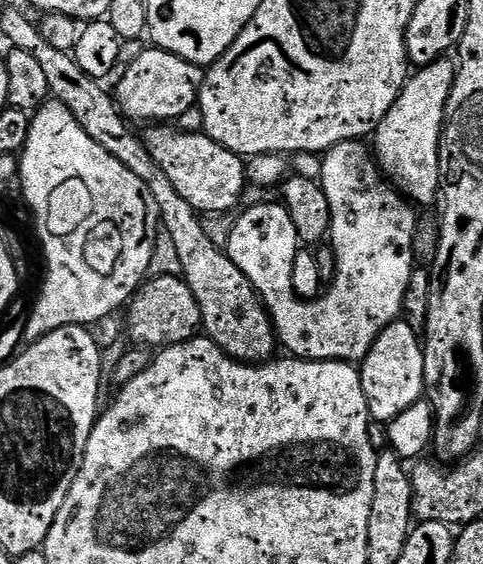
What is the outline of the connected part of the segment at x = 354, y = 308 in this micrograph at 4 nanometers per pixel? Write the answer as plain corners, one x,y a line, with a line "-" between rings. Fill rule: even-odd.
361,140
341,141
339,145
327,149
322,157
322,190
324,195
328,195
328,207
332,207
329,240
334,250
336,279
317,299
298,297
292,287
292,263
300,249
296,244
292,219
285,205
257,205
239,212
238,222
231,227
226,245
224,241
225,252
230,254
236,267
244,271
254,290
261,296
266,312
270,314
270,322
274,324
274,332
281,348
283,345
290,352
287,354
298,359
360,363
368,355
380,331
384,331
384,327
388,327
402,315
408,279
416,268
413,213
415,210
411,202
384,176
375,154
362,145
365,144

